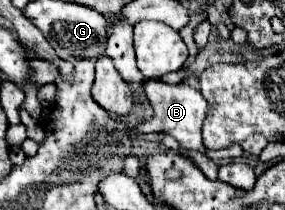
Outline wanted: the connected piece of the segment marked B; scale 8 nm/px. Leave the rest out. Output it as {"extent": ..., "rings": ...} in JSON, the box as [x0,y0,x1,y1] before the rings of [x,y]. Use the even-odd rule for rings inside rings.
{"extent":[134,79,209,151],"rings":[[[149,79],[147,85],[145,85],[145,93],[149,97],[149,103],[155,111],[153,119],[149,121],[139,123],[137,128],[134,129],[137,133],[153,133],[153,131],[163,131],[163,133],[169,133],[173,135],[181,149],[187,149],[187,151],[203,151],[203,139],[201,139],[201,127],[203,127],[203,121],[207,119],[207,111],[209,111],[209,103],[203,99],[203,95],[185,85],[185,83],[179,83],[179,85],[167,85],[159,79]]]}

